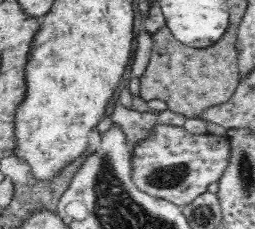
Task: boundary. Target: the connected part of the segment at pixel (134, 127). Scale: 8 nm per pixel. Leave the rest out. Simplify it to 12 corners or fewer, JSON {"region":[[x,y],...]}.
{"region":[[115,105],[111,119],[128,145],[153,137],[155,127],[182,127],[184,117],[165,110],[156,113]]}

